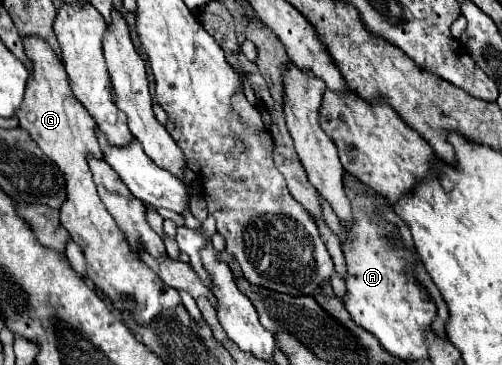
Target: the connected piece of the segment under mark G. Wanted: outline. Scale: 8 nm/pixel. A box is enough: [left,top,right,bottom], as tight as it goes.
[16,39,182,325]

